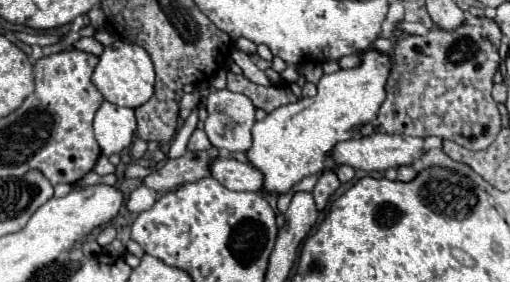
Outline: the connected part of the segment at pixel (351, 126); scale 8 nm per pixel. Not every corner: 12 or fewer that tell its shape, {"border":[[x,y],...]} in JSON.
{"border":[[390,57],[318,81],[252,127],[264,193],[320,173],[376,119]]}

